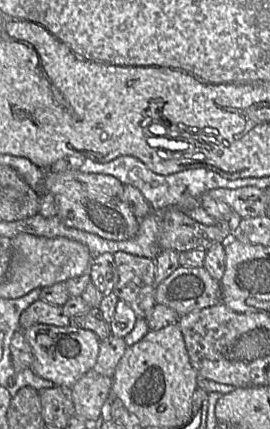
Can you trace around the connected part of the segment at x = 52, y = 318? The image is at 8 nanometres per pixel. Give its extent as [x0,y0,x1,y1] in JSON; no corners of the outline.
[19,299,72,331]

